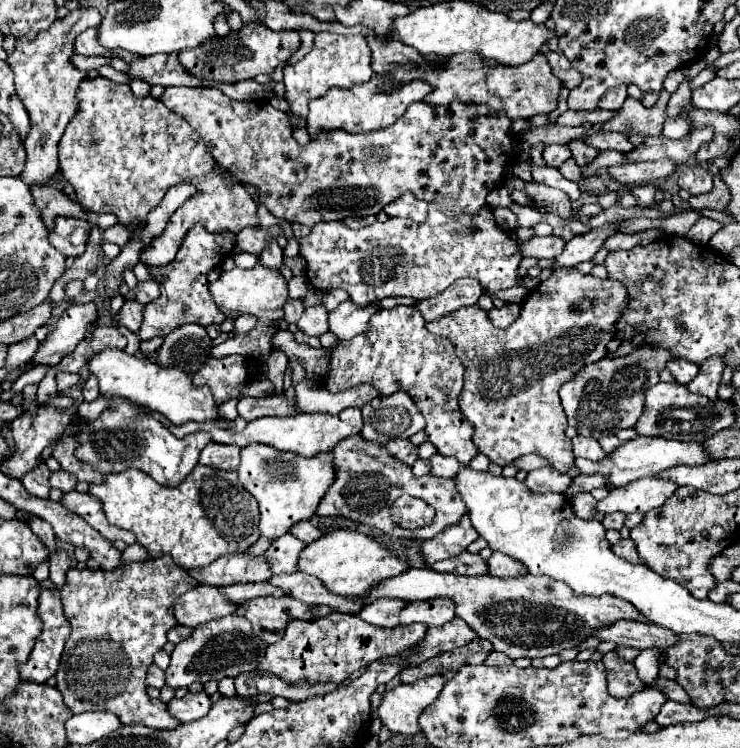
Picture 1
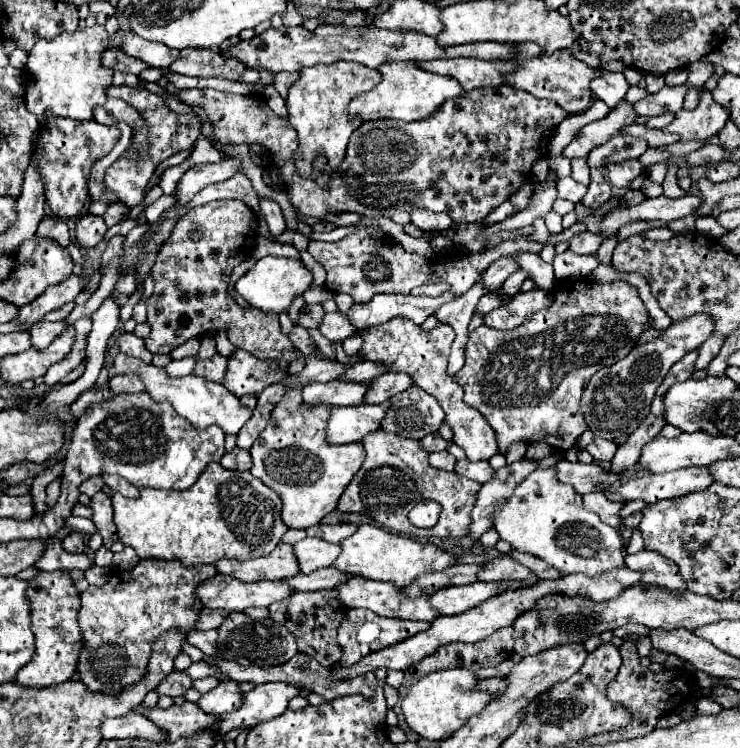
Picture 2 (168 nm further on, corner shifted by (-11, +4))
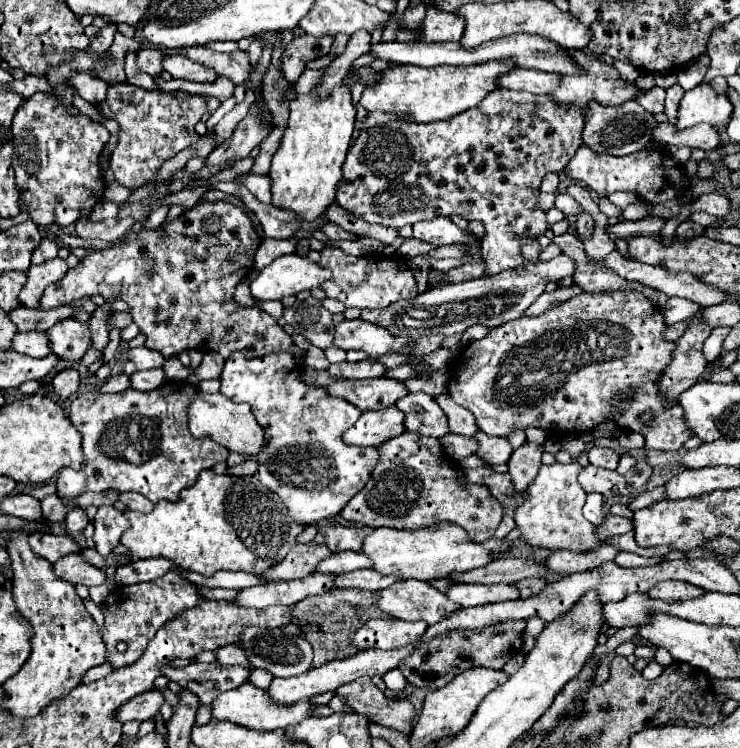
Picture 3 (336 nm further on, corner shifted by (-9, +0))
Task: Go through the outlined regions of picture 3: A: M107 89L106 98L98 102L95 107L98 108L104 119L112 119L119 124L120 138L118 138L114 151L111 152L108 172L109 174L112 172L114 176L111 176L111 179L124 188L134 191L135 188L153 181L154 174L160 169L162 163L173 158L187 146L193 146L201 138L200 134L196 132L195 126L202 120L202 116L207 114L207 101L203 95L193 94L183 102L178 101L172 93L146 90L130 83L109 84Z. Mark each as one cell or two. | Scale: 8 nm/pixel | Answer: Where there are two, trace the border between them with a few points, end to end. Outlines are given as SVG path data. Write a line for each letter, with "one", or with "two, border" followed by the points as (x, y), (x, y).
A: one

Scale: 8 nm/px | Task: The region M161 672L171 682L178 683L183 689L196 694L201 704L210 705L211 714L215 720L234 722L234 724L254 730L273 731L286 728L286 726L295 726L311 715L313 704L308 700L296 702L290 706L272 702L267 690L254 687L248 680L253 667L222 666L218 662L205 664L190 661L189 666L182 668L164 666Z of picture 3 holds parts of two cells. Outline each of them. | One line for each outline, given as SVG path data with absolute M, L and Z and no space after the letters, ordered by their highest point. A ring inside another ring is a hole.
M190 661L189 666L182 668L164 666L161 672L171 682L178 683L183 689L196 694L201 704L210 705L222 692L239 688L249 682L253 667L222 666L218 662L205 664Z
M250 681L242 684L239 688L222 692L210 704L213 719L234 722L234 724L246 726L246 728L263 731L273 731L286 728L286 726L295 726L303 722L305 718L309 718L312 707L313 704L308 700L296 702L296 704L290 706L276 704L268 696L267 690L254 687Z

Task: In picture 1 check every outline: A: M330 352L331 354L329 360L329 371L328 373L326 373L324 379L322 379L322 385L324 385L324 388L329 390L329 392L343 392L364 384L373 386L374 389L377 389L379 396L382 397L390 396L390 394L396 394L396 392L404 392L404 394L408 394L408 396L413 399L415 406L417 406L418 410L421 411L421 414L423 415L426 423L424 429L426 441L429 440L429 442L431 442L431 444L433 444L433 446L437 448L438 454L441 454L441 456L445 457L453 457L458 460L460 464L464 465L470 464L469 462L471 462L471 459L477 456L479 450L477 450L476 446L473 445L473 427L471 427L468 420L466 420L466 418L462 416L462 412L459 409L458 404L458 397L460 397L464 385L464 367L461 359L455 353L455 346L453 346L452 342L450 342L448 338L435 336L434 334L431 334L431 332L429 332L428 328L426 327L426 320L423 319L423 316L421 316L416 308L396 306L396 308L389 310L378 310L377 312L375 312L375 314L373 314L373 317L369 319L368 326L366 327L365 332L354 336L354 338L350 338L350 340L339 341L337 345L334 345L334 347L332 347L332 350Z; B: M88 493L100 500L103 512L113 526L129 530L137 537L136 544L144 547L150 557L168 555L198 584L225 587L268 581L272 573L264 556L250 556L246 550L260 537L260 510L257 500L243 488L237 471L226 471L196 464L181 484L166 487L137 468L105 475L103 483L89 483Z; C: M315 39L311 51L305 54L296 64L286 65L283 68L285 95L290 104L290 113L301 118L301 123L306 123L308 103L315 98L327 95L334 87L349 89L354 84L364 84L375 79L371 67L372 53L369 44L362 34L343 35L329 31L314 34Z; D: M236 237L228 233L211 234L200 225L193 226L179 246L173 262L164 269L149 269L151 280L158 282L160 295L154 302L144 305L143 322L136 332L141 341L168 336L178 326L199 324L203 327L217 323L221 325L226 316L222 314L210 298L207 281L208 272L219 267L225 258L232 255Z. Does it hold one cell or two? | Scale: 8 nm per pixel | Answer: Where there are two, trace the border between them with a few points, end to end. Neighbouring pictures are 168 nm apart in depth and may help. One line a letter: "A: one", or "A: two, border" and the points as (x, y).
A: one
B: two, border (245, 553), (227, 553), (206, 565), (191, 567), (186, 571)
C: one
D: one

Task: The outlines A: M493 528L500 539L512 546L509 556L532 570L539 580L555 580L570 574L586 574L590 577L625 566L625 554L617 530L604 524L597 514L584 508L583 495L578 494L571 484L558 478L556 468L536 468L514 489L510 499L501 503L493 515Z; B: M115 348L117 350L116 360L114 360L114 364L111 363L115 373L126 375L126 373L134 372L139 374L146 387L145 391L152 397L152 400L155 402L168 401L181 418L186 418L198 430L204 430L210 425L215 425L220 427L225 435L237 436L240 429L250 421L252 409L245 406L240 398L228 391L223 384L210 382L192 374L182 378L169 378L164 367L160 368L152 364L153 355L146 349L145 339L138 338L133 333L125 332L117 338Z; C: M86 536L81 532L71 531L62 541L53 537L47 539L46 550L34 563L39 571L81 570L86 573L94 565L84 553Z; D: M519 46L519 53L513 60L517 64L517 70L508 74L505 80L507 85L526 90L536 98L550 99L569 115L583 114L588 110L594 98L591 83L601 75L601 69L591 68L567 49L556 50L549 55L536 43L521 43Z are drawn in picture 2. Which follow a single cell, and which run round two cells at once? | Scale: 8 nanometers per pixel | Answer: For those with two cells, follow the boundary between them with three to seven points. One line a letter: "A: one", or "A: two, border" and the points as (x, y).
A: two, border (512, 549), (540, 557), (563, 574)
B: two, border (117, 352), (121, 351), (132, 358), (151, 363)
C: two, border (61, 541), (62, 546), (66, 550), (83, 552)
D: one

